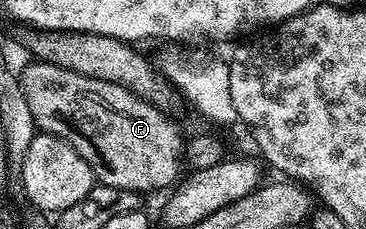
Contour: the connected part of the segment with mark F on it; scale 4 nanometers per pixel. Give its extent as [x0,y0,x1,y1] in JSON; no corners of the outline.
[18,60,185,192]

